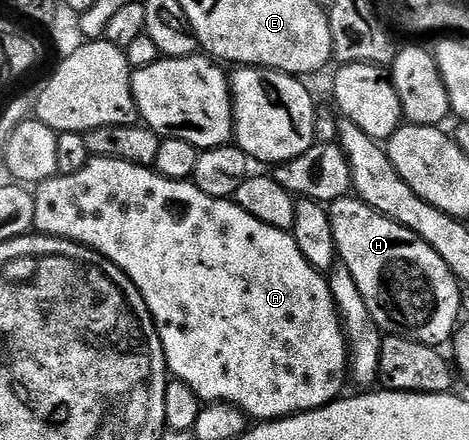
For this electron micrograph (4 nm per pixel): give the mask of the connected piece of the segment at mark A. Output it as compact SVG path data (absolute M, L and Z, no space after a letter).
M94 158L85 166L85 170L81 170L77 174L69 174L68 176L56 175L52 180L47 180L34 189L35 193L35 227L36 233L45 236L60 236L63 240L72 240L78 244L84 244L87 248L92 248L95 252L99 252L105 258L109 258L109 262L113 262L131 279L133 286L137 286L137 290L141 294L141 298L145 298L145 306L149 306L149 314L155 320L155 329L161 338L161 346L163 353L167 359L167 371L172 377L181 382L185 382L189 386L189 390L193 390L193 394L197 394L200 401L207 404L231 404L235 408L239 408L247 418L255 422L266 422L268 420L280 420L282 416L293 416L296 412L312 412L314 408L324 408L326 404L331 404L334 400L340 399L343 383L349 380L349 353L346 334L343 330L343 324L339 318L338 308L335 305L333 294L330 293L328 277L324 273L318 272L313 266L309 266L309 262L305 262L305 254L301 254L301 250L297 246L294 235L291 232L282 232L273 226L265 226L265 222L257 222L257 218L253 218L253 214L245 214L245 210L241 210L241 206L237 206L234 199L228 198L218 200L209 194L205 194L194 182L187 180L170 180L158 174L151 168L142 168L136 164L129 162L121 162L120 160L96 160Z

